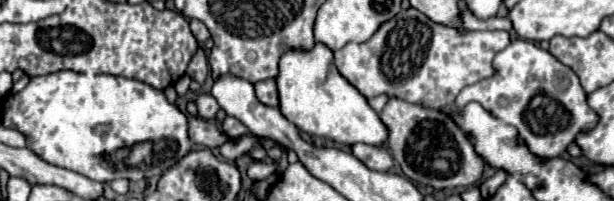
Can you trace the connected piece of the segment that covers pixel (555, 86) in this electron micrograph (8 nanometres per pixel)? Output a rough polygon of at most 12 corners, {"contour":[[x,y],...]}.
{"contour":[[518,38],[456,96],[560,156],[598,122],[574,70]]}

